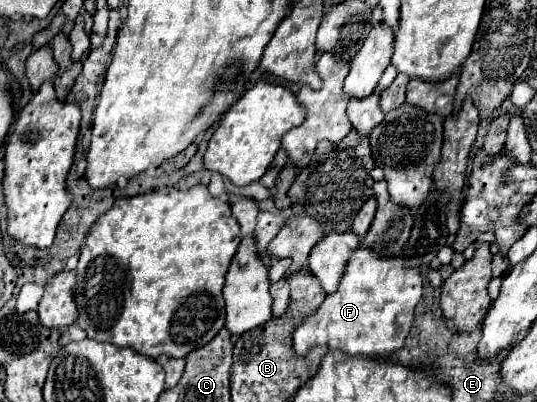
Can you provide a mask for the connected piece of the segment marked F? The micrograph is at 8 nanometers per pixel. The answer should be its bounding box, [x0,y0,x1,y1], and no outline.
[293,249,423,359]

